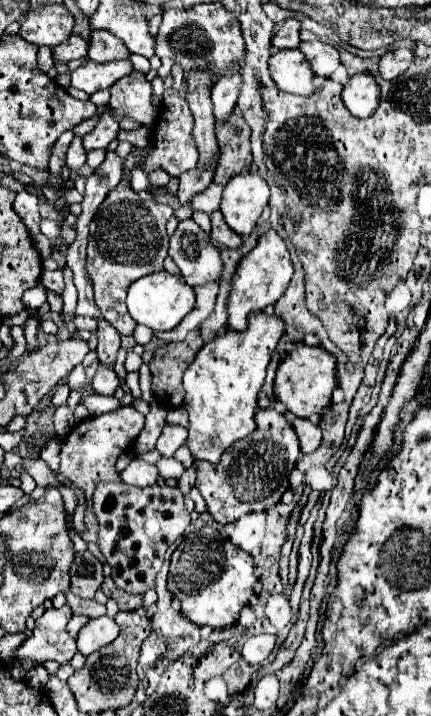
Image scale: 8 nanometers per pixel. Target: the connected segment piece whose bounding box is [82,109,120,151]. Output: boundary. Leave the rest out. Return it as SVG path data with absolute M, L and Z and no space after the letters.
M106 109L104 115L100 117L98 125L90 133L86 133L82 137L82 145L84 145L86 151L90 151L90 149L106 149L110 145L110 141L116 139L118 131L120 131L118 123L112 119L110 109Z

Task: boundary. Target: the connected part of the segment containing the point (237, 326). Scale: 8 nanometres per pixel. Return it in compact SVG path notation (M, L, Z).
M270 229L268 233L264 233L254 251L250 251L248 255L242 257L242 263L238 263L238 271L234 273L234 277L230 279L230 297L226 303L228 309L228 327L234 331L244 331L248 321L248 313L252 311L264 311L268 305L274 305L282 293L286 291L290 279L292 279L292 261L290 261L290 253L284 245L284 241L278 237L278 233L274 229Z

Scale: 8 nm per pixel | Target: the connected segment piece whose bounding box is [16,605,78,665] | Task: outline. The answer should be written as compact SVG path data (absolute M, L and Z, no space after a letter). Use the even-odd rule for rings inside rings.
M68 605L60 609L46 609L42 617L38 617L36 627L32 631L32 637L22 643L22 647L16 651L16 659L30 657L36 665L42 661L54 659L60 665L68 663L76 649L76 641L66 633L66 623L70 621L72 611Z

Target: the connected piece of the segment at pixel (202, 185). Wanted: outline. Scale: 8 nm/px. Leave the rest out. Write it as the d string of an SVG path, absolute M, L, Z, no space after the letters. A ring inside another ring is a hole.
M198 165L194 167L194 171L184 171L180 175L180 189L178 189L180 203L192 207L194 195L206 191L212 179L214 179L214 171L202 171L202 167Z

